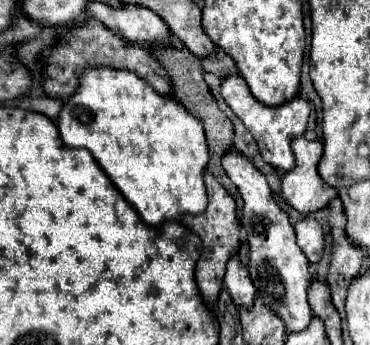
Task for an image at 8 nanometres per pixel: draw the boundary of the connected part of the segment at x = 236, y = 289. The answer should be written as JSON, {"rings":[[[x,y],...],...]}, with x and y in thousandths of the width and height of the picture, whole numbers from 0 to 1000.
{"rings":[[[638,730],[638,742],[627,742],[627,754],[616,759],[611,777],[611,800],[605,800],[605,829],[616,835],[638,893],[676,893],[692,858],[692,835],[670,800],[670,777],[665,765],[654,765],[649,736]]]}

